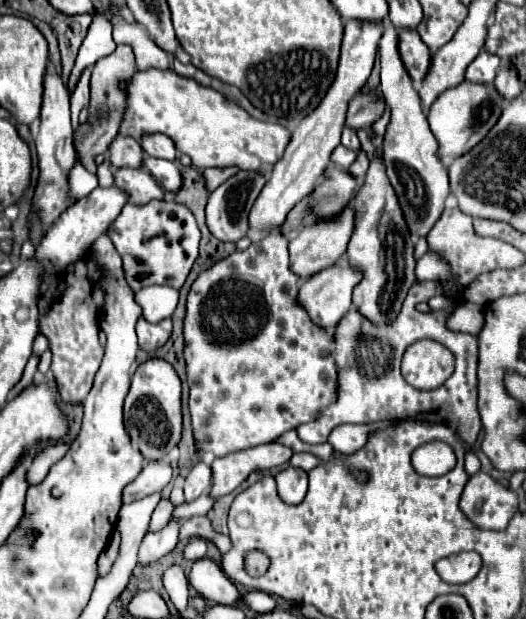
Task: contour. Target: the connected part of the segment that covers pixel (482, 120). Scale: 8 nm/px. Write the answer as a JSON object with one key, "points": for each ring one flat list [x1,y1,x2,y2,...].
{"points":[[465,80,459,86,445,90,435,100,435,104,431,106,431,110,427,114,431,132,435,134,435,138,439,142,439,158,443,162,449,162,449,160,469,152,495,126,503,108,505,108,505,98,501,98,501,94,497,94,497,90,493,90,493,84,475,84,475,82]]}

